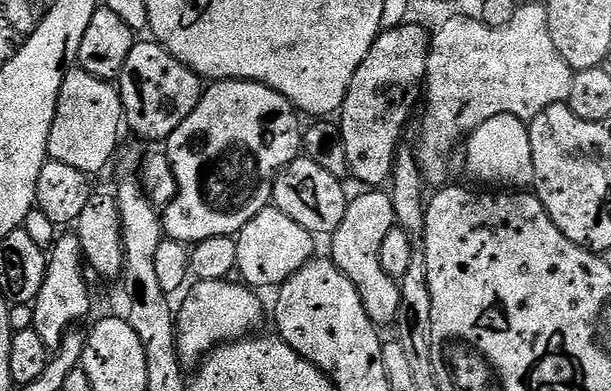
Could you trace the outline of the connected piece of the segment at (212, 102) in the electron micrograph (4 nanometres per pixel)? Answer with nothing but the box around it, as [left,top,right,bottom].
[162,79,302,245]

